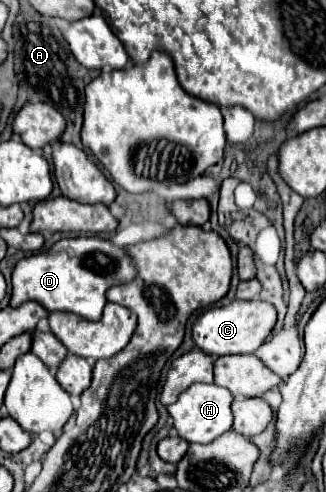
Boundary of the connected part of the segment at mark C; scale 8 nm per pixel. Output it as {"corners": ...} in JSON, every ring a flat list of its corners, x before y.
{"corners":[[260,299,252,301,232,301,222,307,212,307,204,311,192,325,192,341,198,349,208,353,210,357,220,357,220,355,244,355,244,353,254,353,264,339,270,335,272,327,276,323,276,309]]}

